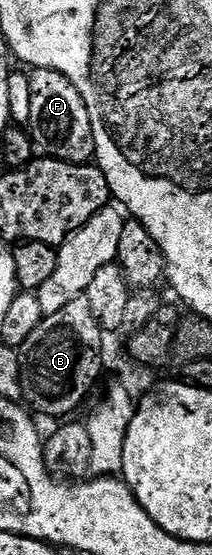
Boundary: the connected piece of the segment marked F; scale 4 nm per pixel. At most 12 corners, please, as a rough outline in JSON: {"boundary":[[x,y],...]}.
{"boundary":[[34,69],[28,132],[45,156],[95,160],[92,119],[73,83]]}

